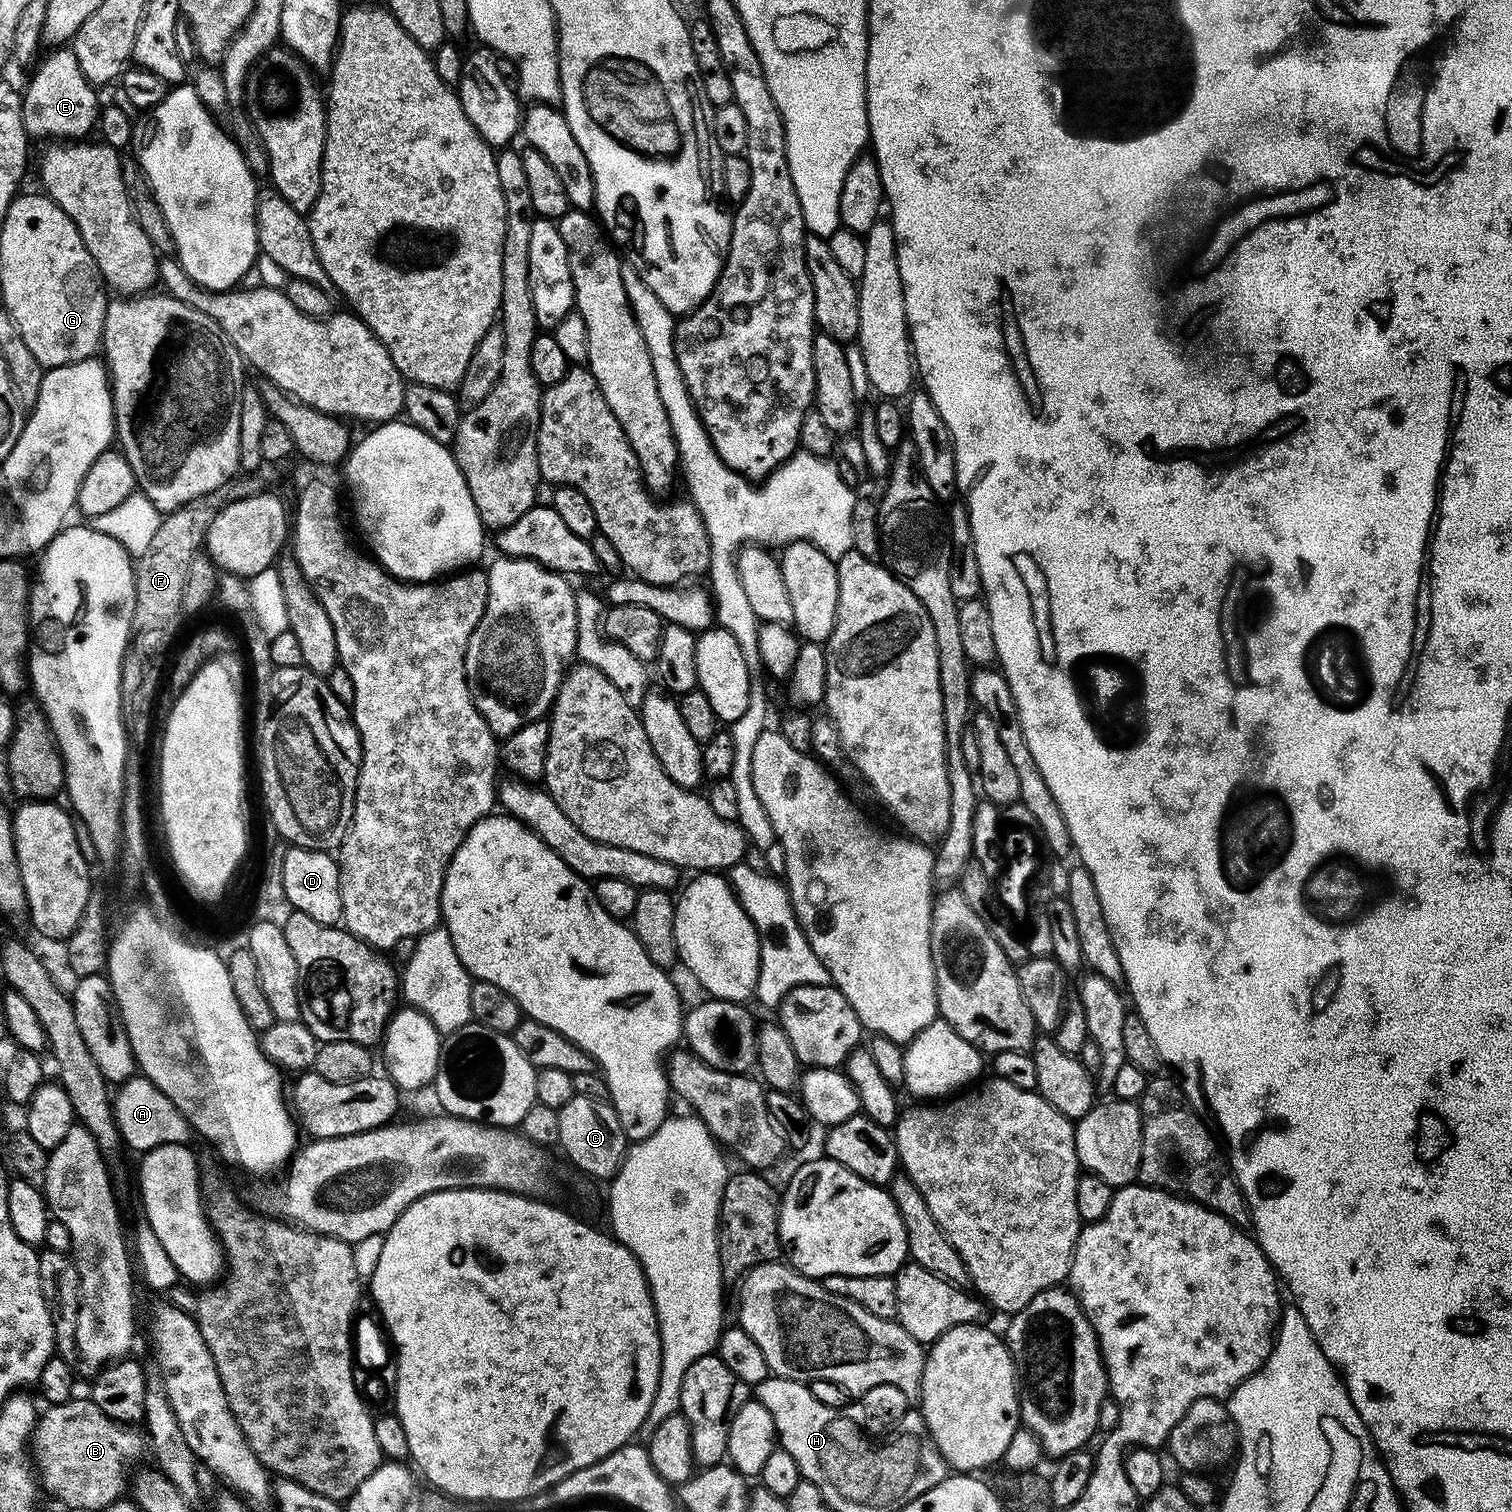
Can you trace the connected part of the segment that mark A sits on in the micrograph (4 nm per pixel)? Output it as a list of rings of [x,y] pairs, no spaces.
[[[145,1076],[132,1077],[119,1085],[112,1105],[114,1118],[125,1147],[138,1150],[137,1153],[142,1154],[164,1144],[187,1143],[192,1136],[188,1120]]]

